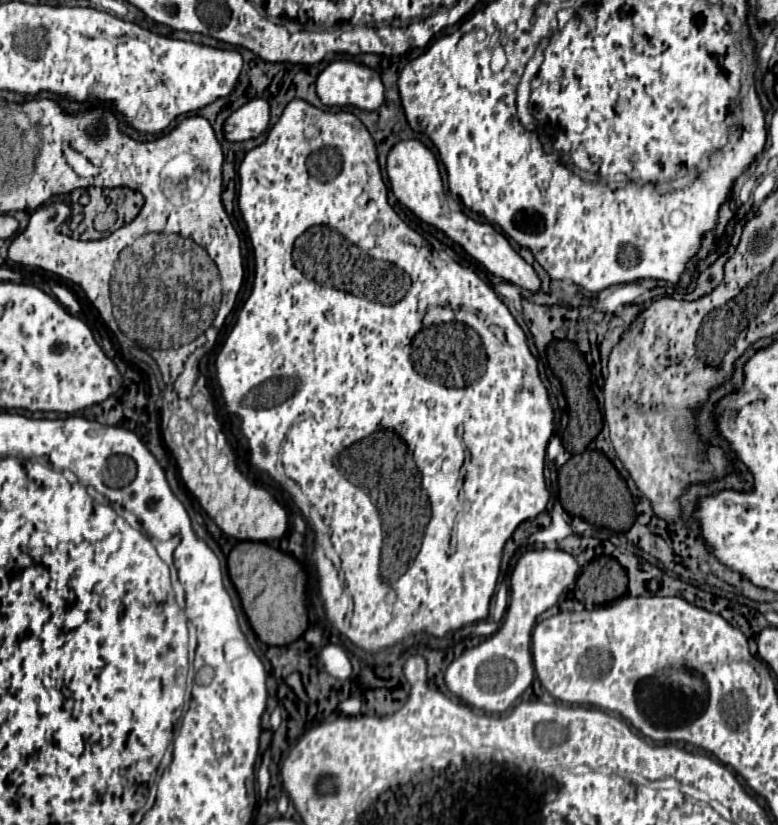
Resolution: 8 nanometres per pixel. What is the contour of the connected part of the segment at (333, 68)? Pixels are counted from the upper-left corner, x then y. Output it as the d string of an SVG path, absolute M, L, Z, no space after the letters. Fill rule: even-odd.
M334 60L328 64L316 80L316 92L326 106L356 106L362 110L376 110L384 102L384 86L380 74L354 60Z

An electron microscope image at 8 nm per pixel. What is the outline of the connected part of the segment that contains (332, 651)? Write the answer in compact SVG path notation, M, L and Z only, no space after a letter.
M326 646L322 650L322 658L324 658L324 666L326 666L330 676L334 676L338 680L348 680L350 678L352 664L350 664L346 652L342 650L342 646Z

